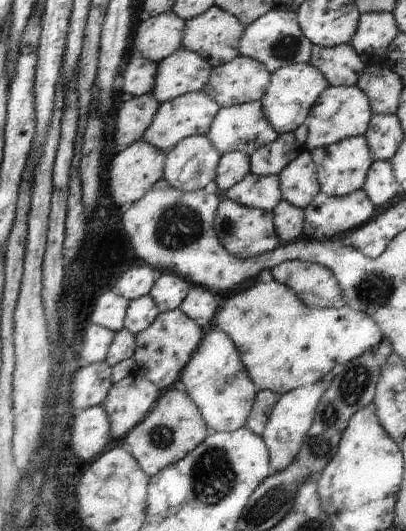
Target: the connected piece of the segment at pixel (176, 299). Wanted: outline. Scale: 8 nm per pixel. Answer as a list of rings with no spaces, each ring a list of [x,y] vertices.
[[[164,271],[153,284],[149,295],[157,304],[160,312],[178,308],[187,295],[191,283],[185,278]]]

